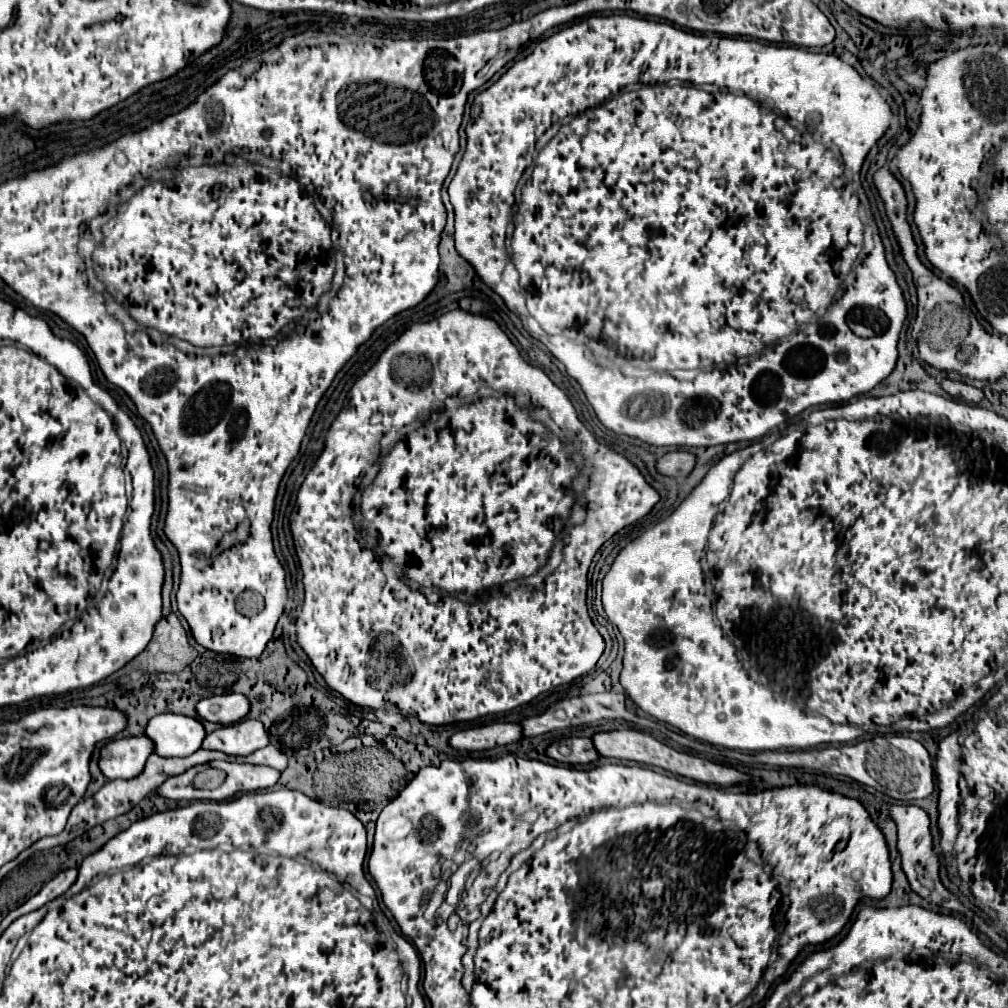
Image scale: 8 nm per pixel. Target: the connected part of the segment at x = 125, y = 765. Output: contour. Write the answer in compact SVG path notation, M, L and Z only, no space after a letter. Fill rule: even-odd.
M146 736L110 740L106 746L100 748L98 768L108 780L134 778L144 770L150 754L152 742Z

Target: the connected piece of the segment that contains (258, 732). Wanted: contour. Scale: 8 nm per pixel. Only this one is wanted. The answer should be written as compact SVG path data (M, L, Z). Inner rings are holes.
M240 720L232 726L222 726L210 732L202 742L202 748L230 756L248 756L264 746L268 746L268 734L258 720Z

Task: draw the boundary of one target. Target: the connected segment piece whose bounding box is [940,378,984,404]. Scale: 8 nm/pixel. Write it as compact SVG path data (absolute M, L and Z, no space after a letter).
M946 378L946 380L940 382L940 386L942 386L942 390L946 390L950 396L960 398L960 400L964 400L964 402L978 404L978 402L984 398L982 390L978 390L978 388L974 388L974 386L968 386L968 384L964 384L964 382L954 382L954 380L948 380L948 378Z

